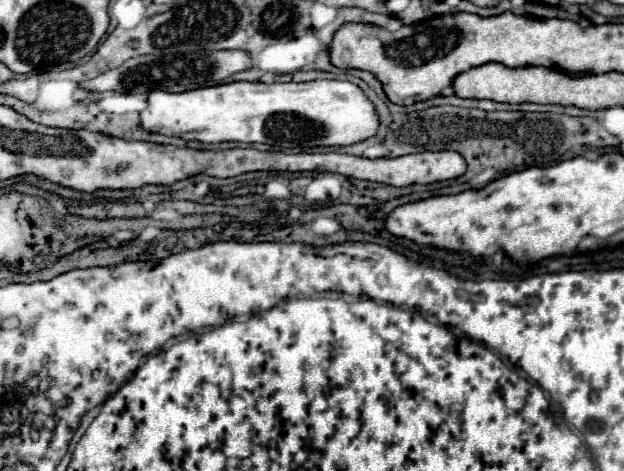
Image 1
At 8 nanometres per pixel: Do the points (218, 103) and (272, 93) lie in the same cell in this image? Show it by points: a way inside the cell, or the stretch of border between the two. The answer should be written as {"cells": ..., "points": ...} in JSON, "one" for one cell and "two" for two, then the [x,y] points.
{"cells":"one","points":[[246,109]]}

